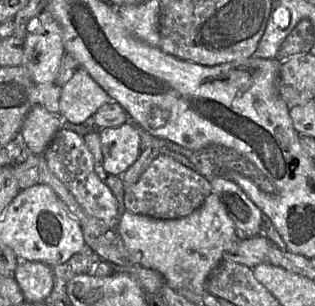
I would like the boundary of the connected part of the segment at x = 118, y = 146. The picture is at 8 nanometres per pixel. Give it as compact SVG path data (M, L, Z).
M126 121L118 127L99 131L104 170L108 175L122 175L141 152L138 130L132 122Z

